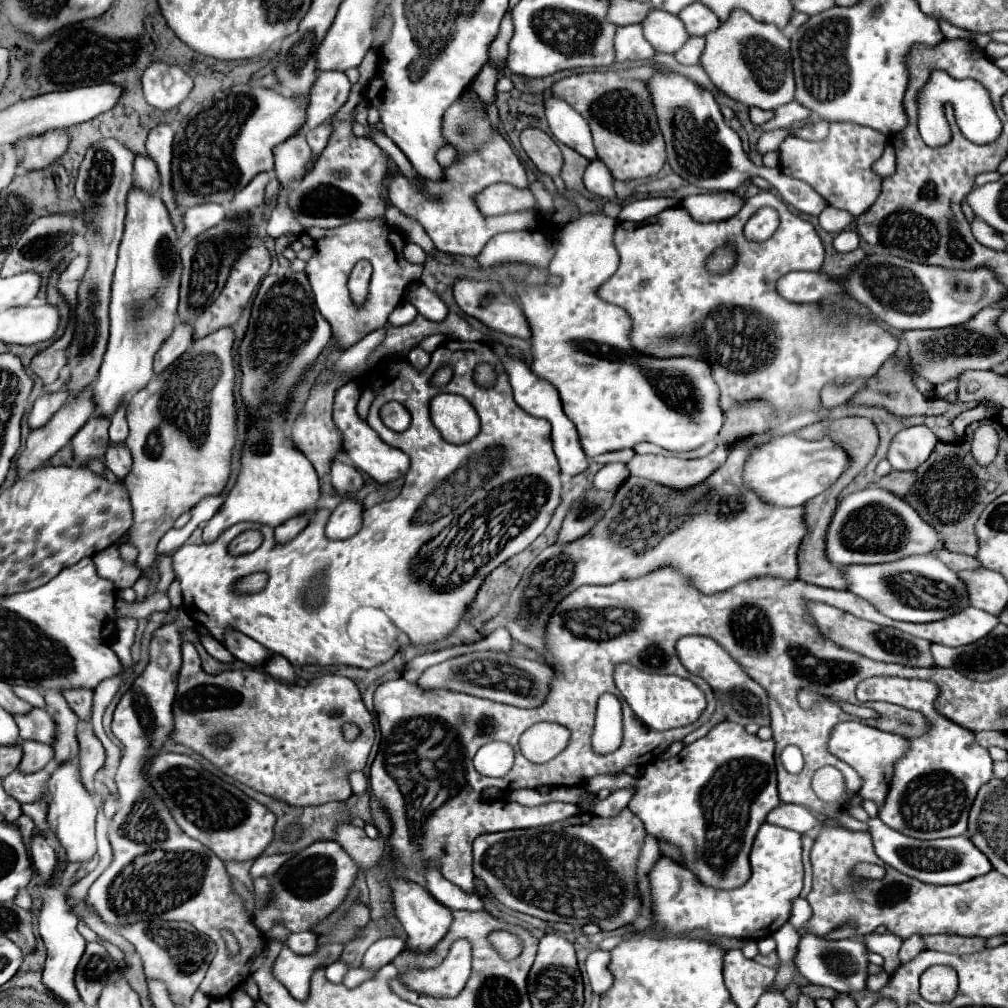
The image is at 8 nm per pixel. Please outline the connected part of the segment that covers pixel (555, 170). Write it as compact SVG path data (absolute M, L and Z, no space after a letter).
M538 128L522 130L520 142L526 154L530 154L534 166L558 182L560 168L562 168L562 152L556 146L556 142Z

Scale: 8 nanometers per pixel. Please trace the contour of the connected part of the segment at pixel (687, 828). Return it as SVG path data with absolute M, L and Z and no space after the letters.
M722 722L714 726L708 736L684 746L680 756L668 760L656 760L648 764L642 776L634 778L624 772L600 774L586 782L586 790L598 794L602 788L610 792L620 788L634 788L634 798L628 808L644 822L644 828L654 838L662 838L682 852L680 866L688 868L704 886L716 890L730 890L742 886L750 878L750 848L758 828L764 824L766 814L780 806L776 790L776 764L774 764L774 742L760 740L758 736L746 734L744 726L734 722Z

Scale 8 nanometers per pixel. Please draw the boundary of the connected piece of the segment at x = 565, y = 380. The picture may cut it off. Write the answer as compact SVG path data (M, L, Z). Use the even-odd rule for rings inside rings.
M584 214L580 216L578 220L566 224L560 232L562 240L558 244L558 250L554 254L554 260L552 260L552 272L564 272L564 282L558 284L558 286L550 286L550 284L522 284L520 290L518 290L518 298L520 298L520 304L522 304L522 310L530 322L530 328L532 328L532 356L534 356L534 362L532 362L532 372L548 382L552 382L560 396L562 396L562 406L564 406L564 412L566 416L574 422L576 430L578 430L578 436L580 436L580 444L582 444L582 450L588 458L594 458L598 454L606 454L606 452L614 452L614 450L624 450L624 448L634 448L636 444L640 442L652 442L652 444L658 444L666 450L672 450L672 452L684 452L684 450L694 450L698 446L702 446L704 442L708 440L716 440L720 428L722 428L722 422L724 422L724 416L722 416L722 408L720 408L720 402L718 402L718 386L712 378L712 372L710 372L710 364L702 358L692 358L692 356L676 356L676 358L652 358L648 354L642 354L638 350L632 348L630 344L630 332L632 332L632 322L630 322L630 316L626 310L622 310L620 306L614 306L614 304L608 304L604 302L600 296L598 296L598 288L616 272L618 268L618 252L616 252L616 246L614 246L614 230L616 230L616 220L614 218L608 218L606 214Z

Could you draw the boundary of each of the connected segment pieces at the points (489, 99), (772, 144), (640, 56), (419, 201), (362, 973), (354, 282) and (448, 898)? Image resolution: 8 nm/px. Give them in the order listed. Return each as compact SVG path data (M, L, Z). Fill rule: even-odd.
M488 62L488 64L484 64L484 68L480 70L480 74L474 78L474 82L472 82L470 88L474 88L474 92L478 92L480 98L482 98L486 104L492 104L492 102L496 100L496 88L494 88L494 86L496 86L496 80L500 78L500 74L502 74L502 72Z
M792 126L780 128L780 130L772 130L772 132L764 132L762 138L760 138L758 144L756 144L758 154L766 154L766 152L772 152L772 150L778 150L778 146L782 144L782 140L792 134L790 128L792 128Z
M640 24L620 26L618 34L614 38L614 44L616 44L616 60L620 64L650 62L652 56L654 56L654 48L644 38L644 32L642 32Z
M458 100L444 118L444 138L448 144L456 146L460 154L472 150L470 158L456 160L452 168L446 170L446 182L430 182L426 192L418 192L414 184L410 184L402 174L394 174L390 178L390 202L408 218L420 222L434 242L438 250L449 254L477 256L484 248L484 244L498 232L506 230L536 230L540 228L538 216L534 214L504 214L504 216L482 216L474 204L474 196L482 192L486 186L496 182L508 182L518 188L526 188L526 172L508 146L508 142L490 128L490 120L486 114L470 112L462 100Z
M362 968L348 970L346 976L344 976L344 980L342 980L342 984L348 986L348 988L354 988L354 986L362 984L364 980L368 980L368 978L372 978L372 976L374 976L374 972L368 972L368 970L362 970Z
M361 260L354 266L350 274L348 288L350 288L352 302L354 302L356 306L362 306L362 304L366 302L366 296L368 296L368 278L370 278L371 272L370 269L370 263L366 260Z
M430 866L426 870L426 880L428 880L430 896L450 910L482 910L484 908L484 902L476 894L466 894L458 890L452 882L446 882L446 878L438 874L436 866Z

